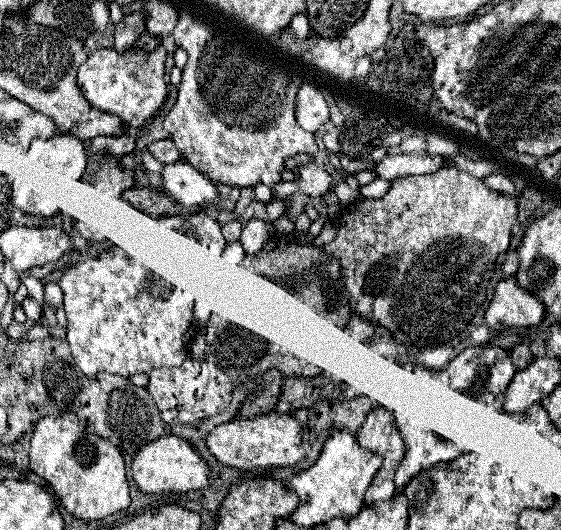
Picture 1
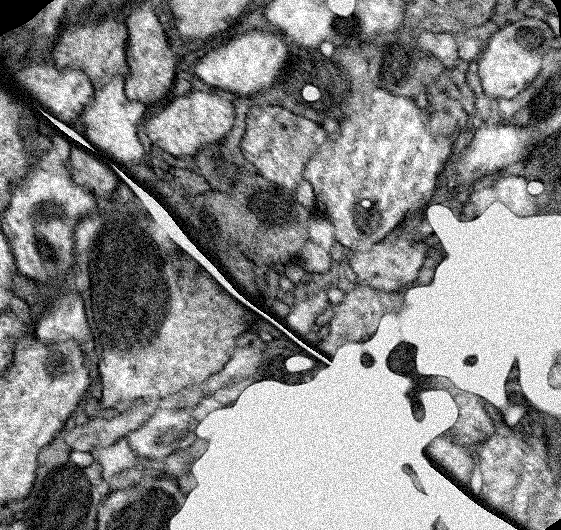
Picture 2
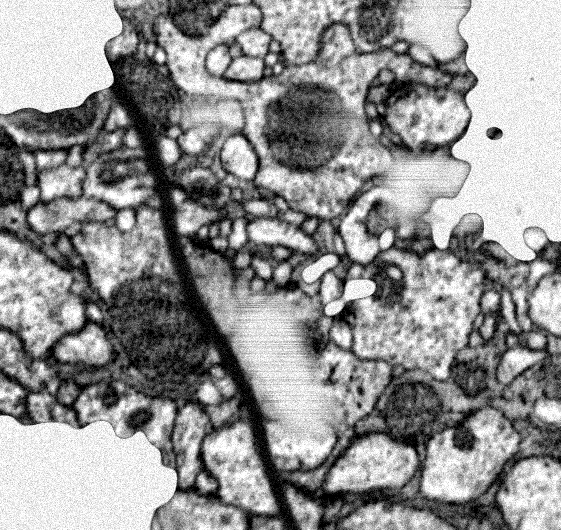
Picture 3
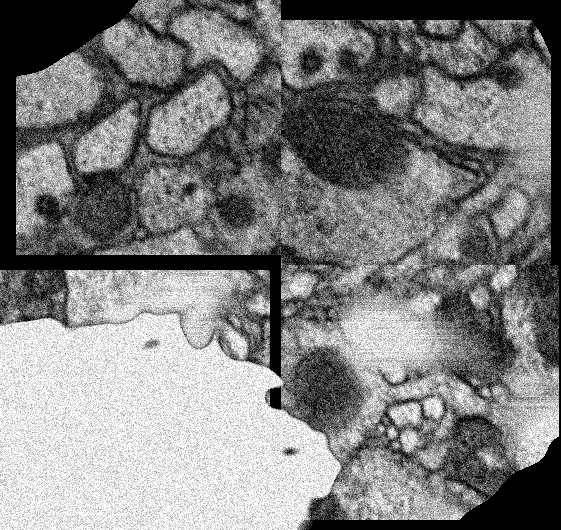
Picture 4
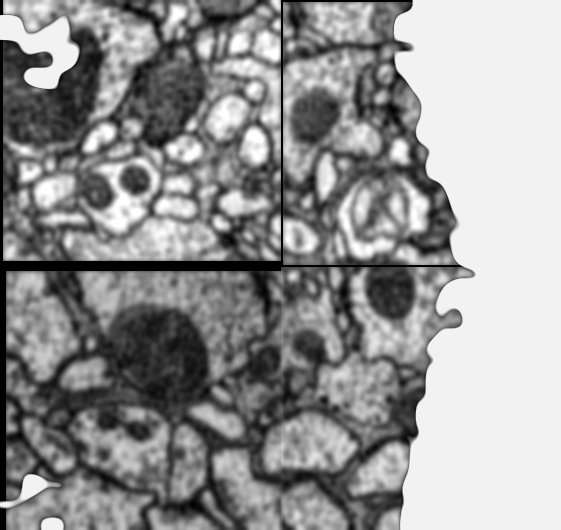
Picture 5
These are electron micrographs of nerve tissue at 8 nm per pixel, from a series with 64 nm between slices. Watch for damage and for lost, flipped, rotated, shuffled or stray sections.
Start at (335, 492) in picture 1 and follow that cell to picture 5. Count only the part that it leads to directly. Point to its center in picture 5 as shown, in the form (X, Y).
(255, 504)

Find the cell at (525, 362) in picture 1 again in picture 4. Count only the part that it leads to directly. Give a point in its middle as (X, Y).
(386, 44)

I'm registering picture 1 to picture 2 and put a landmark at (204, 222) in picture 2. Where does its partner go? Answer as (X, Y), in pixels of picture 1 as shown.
(336, 308)

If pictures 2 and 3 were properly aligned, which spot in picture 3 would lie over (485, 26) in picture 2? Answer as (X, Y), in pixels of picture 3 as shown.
(557, 350)

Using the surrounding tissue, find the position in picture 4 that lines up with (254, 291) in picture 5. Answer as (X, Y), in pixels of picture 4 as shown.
(293, 247)

